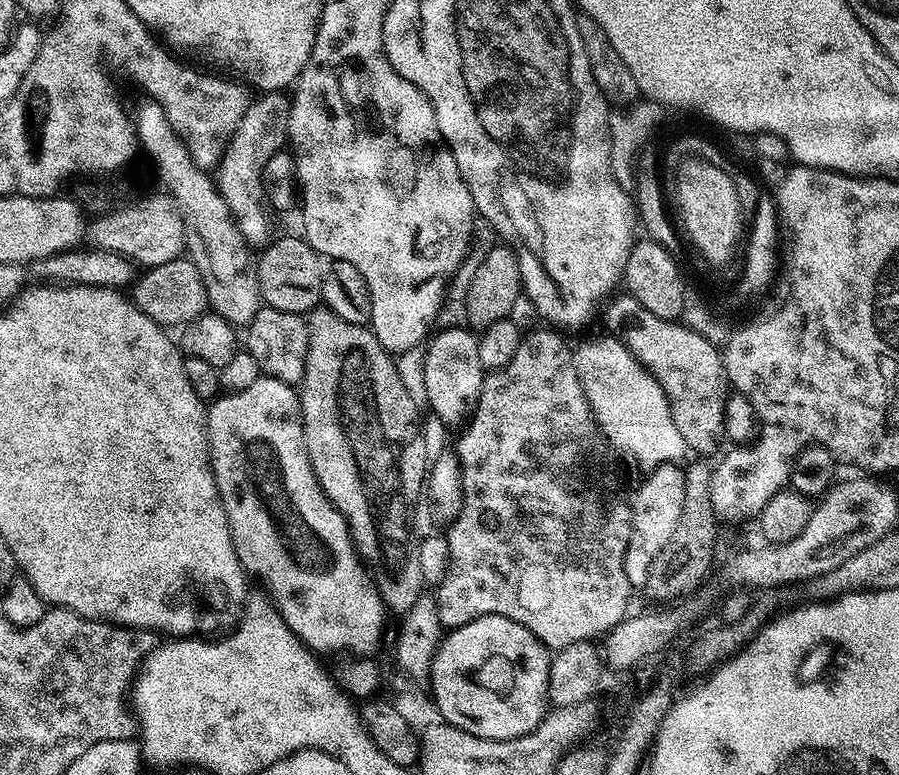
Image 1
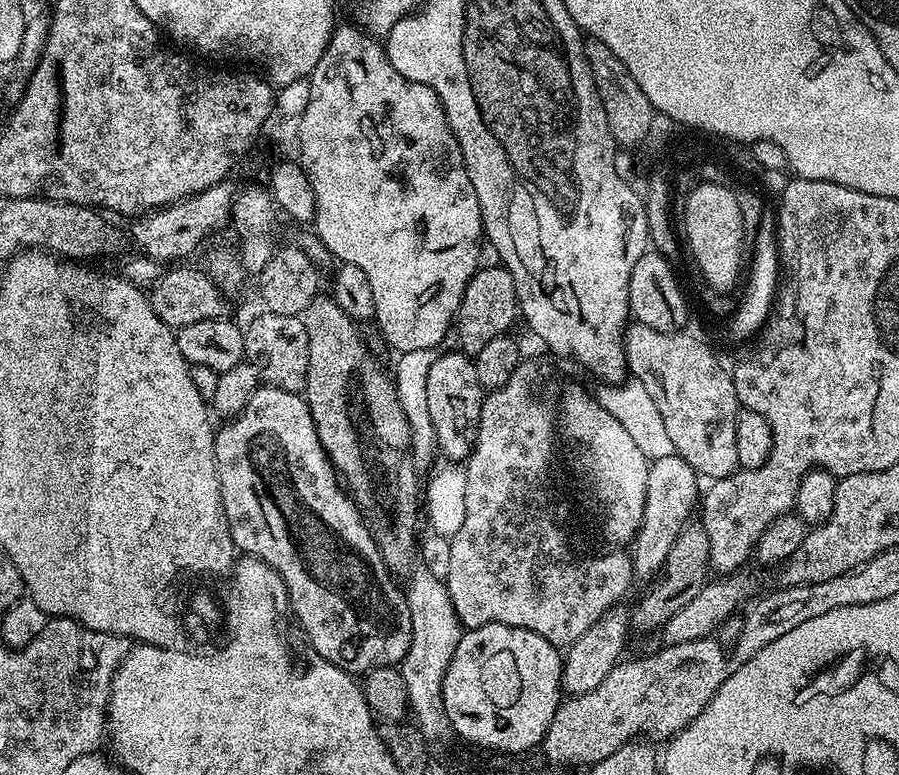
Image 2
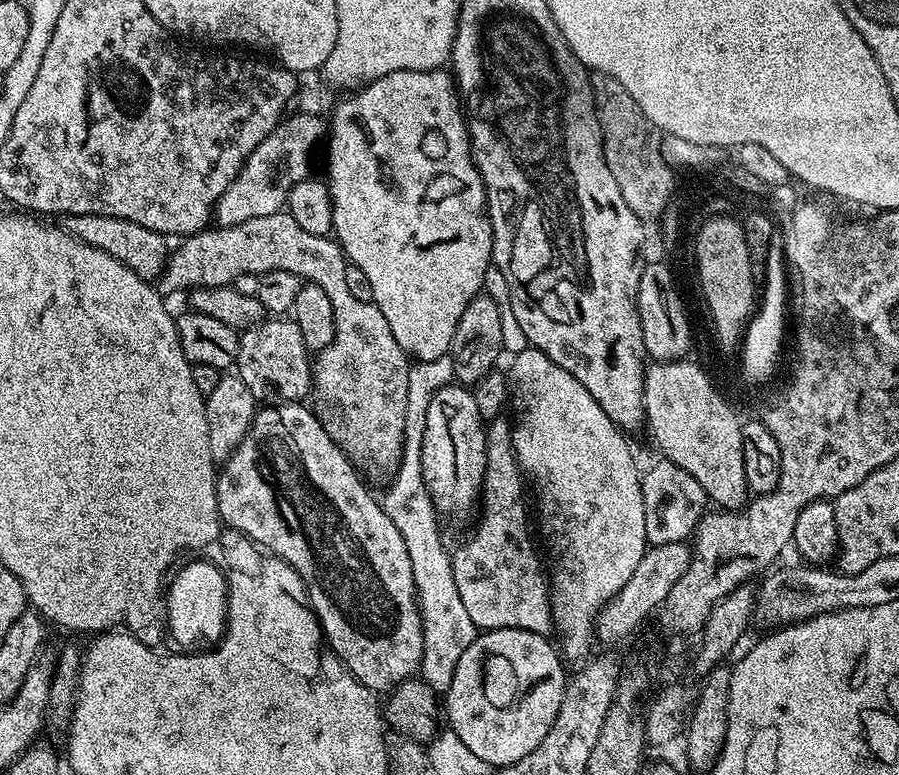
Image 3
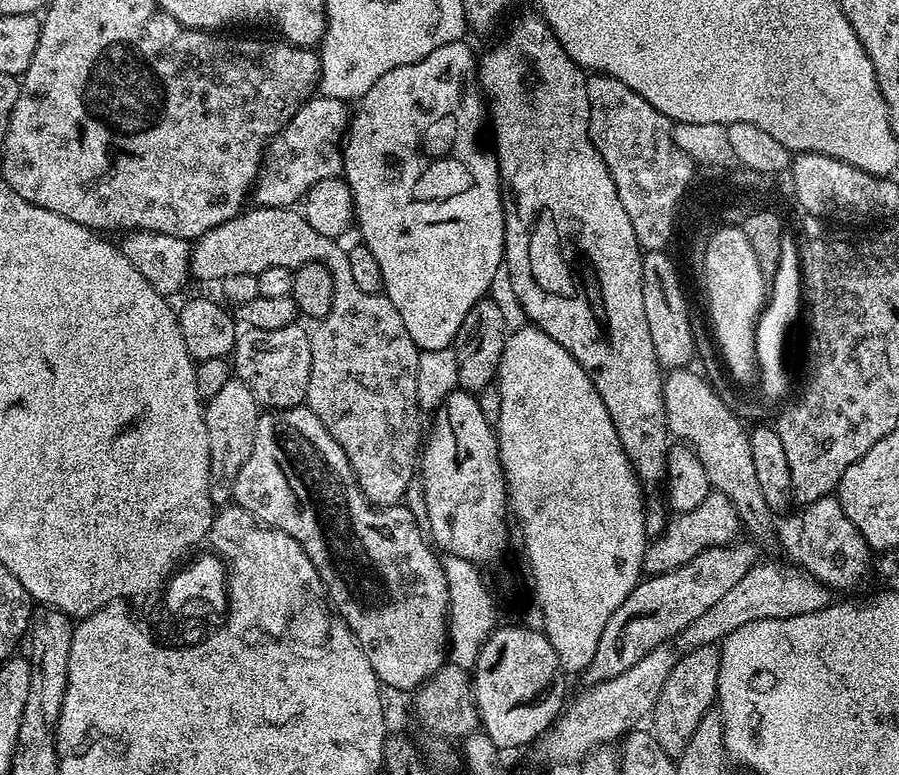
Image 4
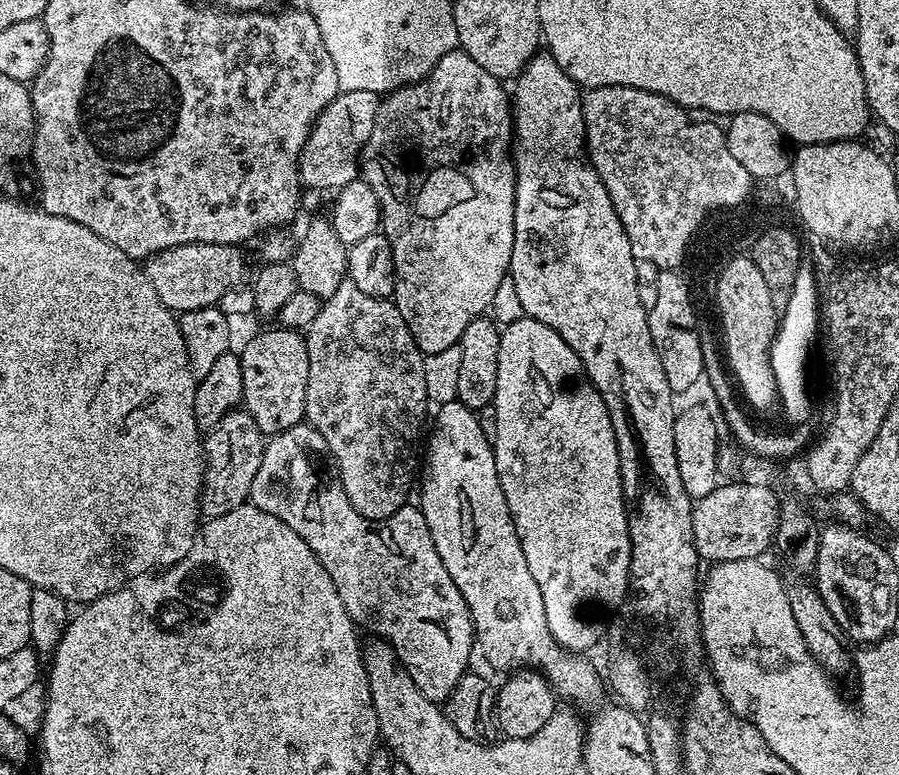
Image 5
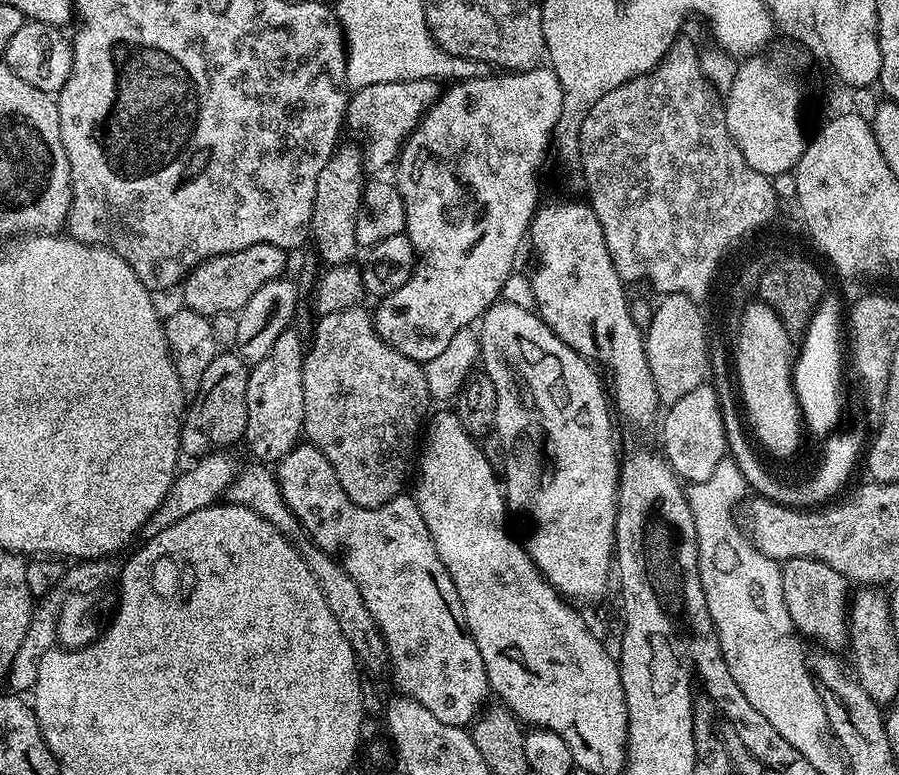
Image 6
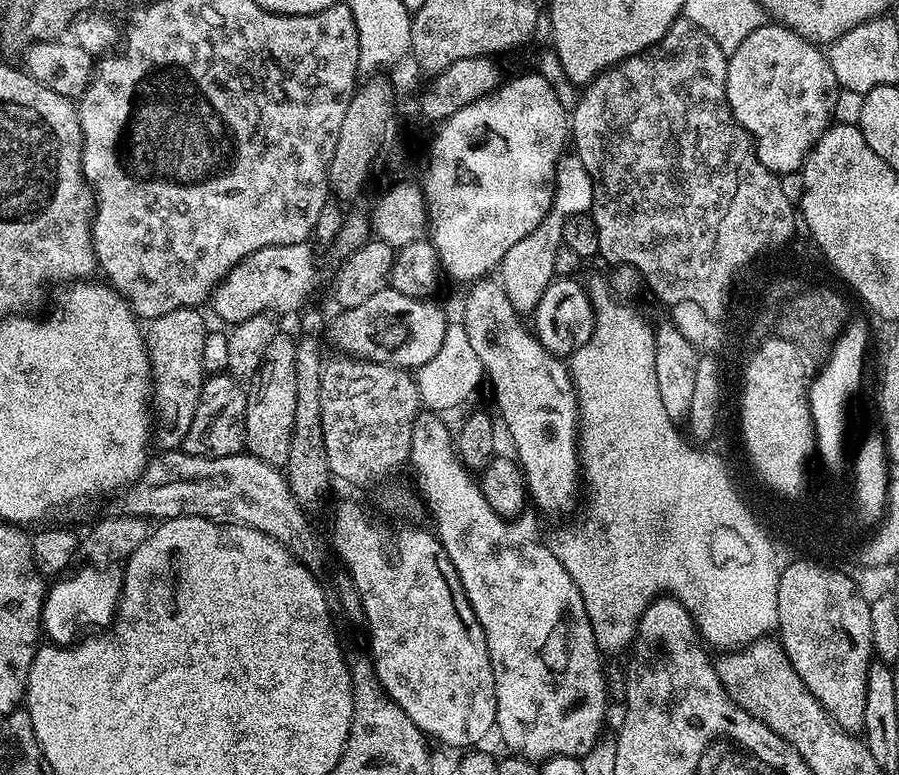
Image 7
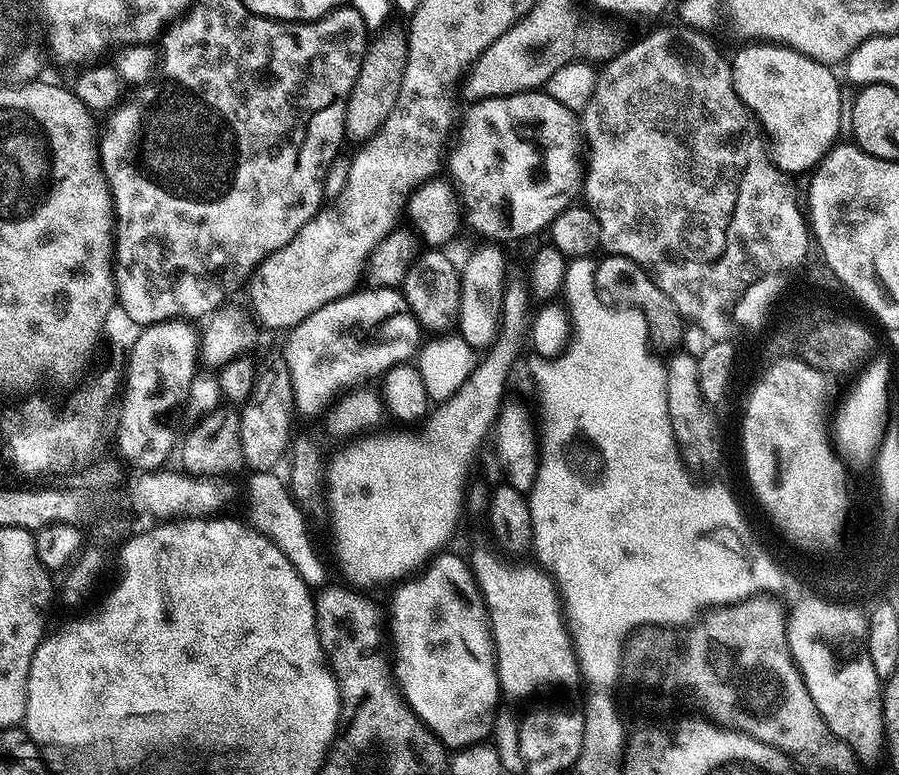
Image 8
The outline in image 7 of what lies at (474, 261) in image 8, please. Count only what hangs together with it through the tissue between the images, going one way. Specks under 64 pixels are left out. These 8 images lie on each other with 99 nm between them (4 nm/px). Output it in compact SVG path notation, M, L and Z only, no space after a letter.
M485 278L483 280L478 280L478 281L475 281L475 283L473 283L471 285L471 287L469 287L469 288L472 288L472 289L469 290L468 297L466 297L464 300L464 317L462 317L462 323L464 325L464 329L466 330L466 335L469 336L469 338L470 338L470 343L471 343L472 348L478 354L478 358L482 362L482 366L484 367L484 374L485 374L487 383L489 385L492 383L492 392L494 395L496 395L497 406L500 407L500 416L501 417L499 416L499 419L502 421L502 424L503 424L502 419L504 419L504 424L506 427L508 427L508 436L510 439L512 439L513 446L516 447L516 452L514 452L514 456L515 456L515 459L519 463L521 471L523 472L524 483L527 484L527 495L530 497L531 503L532 504L536 503L537 506L540 507L541 510L544 512L568 512L571 510L572 506L576 502L576 491L578 491L579 488L581 491L581 488L582 488L582 484L581 484L582 473L580 471L580 450L578 447L578 425L580 422L580 405L576 403L576 388L572 384L572 373L570 371L569 365L567 363L565 363L565 361L563 359L561 359L561 357L555 356L554 354L550 354L549 352L547 352L544 349L544 347L542 346L542 342L536 336L535 331L533 331L533 329L531 327L529 327L529 325L527 328L527 326L524 325L522 321L520 321L520 320L523 320L521 313L516 312L514 310L514 306L510 306L510 298L506 298L506 290L502 287L502 285L500 285L499 279Z

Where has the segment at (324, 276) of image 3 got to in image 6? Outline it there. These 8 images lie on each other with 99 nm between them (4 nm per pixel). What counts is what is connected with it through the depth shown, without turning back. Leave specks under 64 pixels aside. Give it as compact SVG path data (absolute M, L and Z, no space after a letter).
M364 306L338 310L319 317L315 322L312 345L311 342L307 345L304 354L303 435L307 443L313 444L330 462L330 466L334 466L338 482L342 490L346 490L350 502L363 508L377 508L405 491L408 471L411 468L413 471L418 437L429 415L426 374L421 361L406 358L406 354L394 350L392 344L387 344L376 333L373 313L369 309L367 312Z

